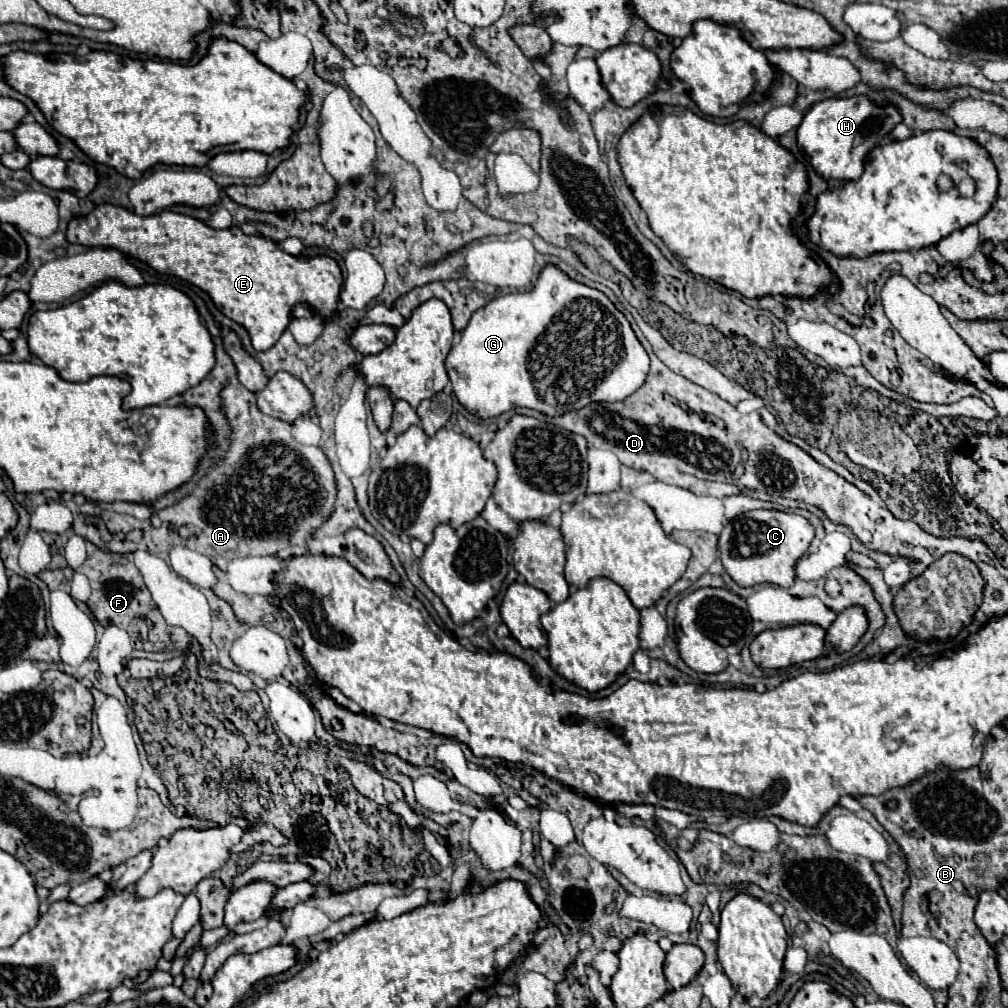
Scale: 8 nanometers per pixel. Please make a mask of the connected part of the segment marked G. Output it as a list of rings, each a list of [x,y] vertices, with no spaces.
[[[547,264],[539,278],[537,278],[537,284],[531,292],[517,292],[517,294],[505,294],[505,296],[499,296],[495,300],[491,300],[487,306],[479,308],[469,324],[463,328],[461,332],[461,340],[459,344],[455,344],[445,360],[445,368],[447,368],[447,374],[449,374],[449,380],[453,384],[453,394],[457,396],[457,400],[461,402],[461,406],[471,412],[473,416],[479,416],[479,418],[493,418],[493,416],[499,416],[511,408],[533,408],[537,412],[543,412],[545,416],[561,416],[569,410],[577,410],[577,408],[583,408],[591,402],[617,402],[617,400],[625,400],[627,396],[631,396],[637,388],[641,388],[641,384],[645,382],[647,378],[647,372],[649,372],[649,356],[645,354],[643,346],[639,344],[639,340],[635,338],[629,322],[625,320],[625,316],[607,300],[607,296],[595,288],[589,288],[585,284],[579,284],[571,278],[567,278],[557,266],[553,264]]]

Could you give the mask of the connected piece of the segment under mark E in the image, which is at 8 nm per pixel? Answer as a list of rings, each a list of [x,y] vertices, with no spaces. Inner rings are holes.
[[[99,204],[87,216],[69,222],[67,240],[87,248],[115,248],[139,258],[159,274],[171,274],[199,286],[227,318],[249,332],[255,350],[267,350],[279,340],[297,302],[307,302],[321,312],[321,316],[329,318],[339,302],[343,284],[337,262],[327,256],[295,258],[283,252],[273,240],[245,236],[237,226],[213,230],[197,218],[171,210],[153,216],[137,216],[121,206]]]

